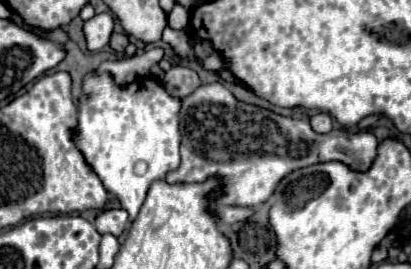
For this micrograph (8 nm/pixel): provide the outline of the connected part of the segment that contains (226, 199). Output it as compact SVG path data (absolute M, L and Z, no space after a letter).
M220 83L198 87L192 95L184 97L182 103L182 163L176 171L166 175L166 181L200 183L218 175L222 181L222 195L214 193L210 197L224 205L256 207L270 199L274 187L290 175L290 171L314 163L340 161L352 171L368 171L378 153L378 139L368 131L346 133L334 129L320 135L304 119L282 117L268 109L238 101Z

